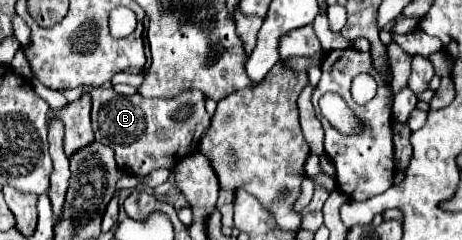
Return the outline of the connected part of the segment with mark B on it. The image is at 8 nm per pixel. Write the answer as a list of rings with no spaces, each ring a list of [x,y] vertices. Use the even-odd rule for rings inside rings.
[[[93,88],[91,96],[91,126],[95,140],[109,146],[115,152],[115,160],[127,174],[147,176],[157,168],[175,168],[175,164],[187,154],[195,152],[199,140],[211,126],[211,116],[205,110],[205,96],[199,90],[187,90],[175,98],[143,98],[139,94],[123,96],[113,88]],[[183,104],[193,104],[193,114],[185,122],[175,122],[171,114]]]

